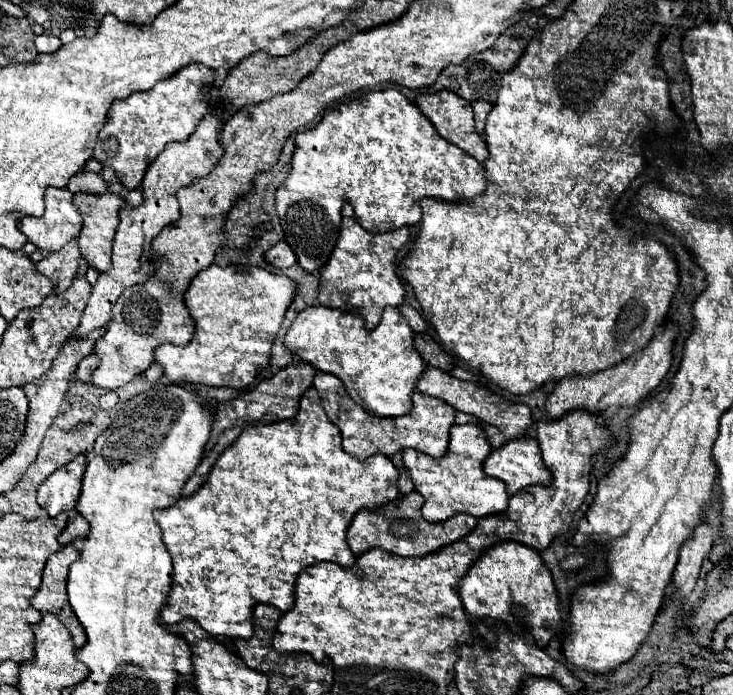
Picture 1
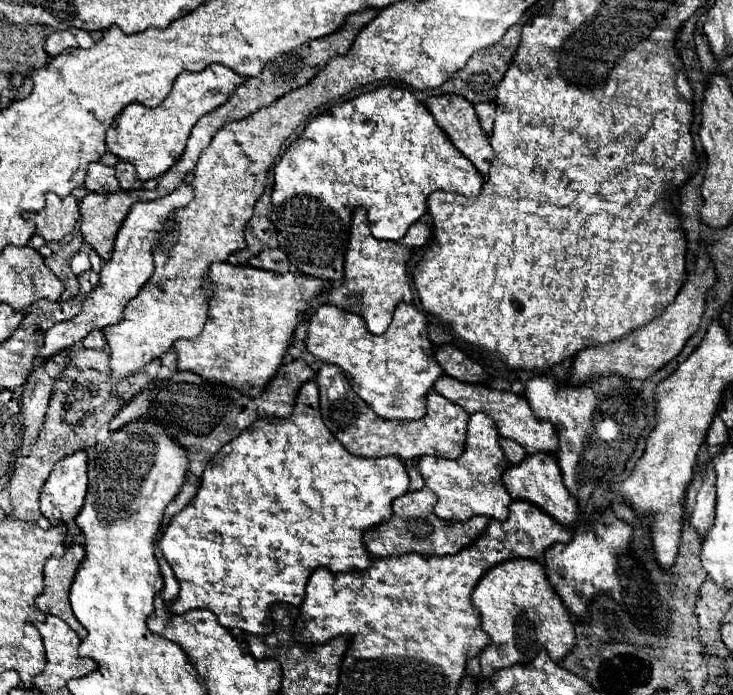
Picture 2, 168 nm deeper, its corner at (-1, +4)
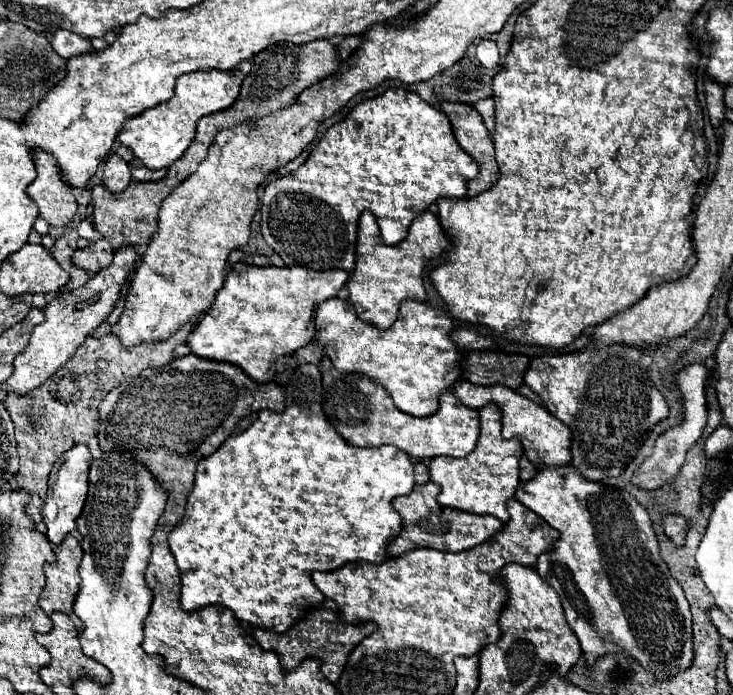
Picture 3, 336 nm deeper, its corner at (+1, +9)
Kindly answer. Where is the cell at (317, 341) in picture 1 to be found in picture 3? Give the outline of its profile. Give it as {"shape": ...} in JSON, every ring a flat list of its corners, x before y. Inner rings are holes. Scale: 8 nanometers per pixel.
{"shape":[[342,298,324,300,316,310,314,322,316,322,316,344,332,360,334,368,342,374,356,372,356,374,362,374,362,376,374,380,390,394,390,398,394,400,394,406,406,414,414,414,414,416,434,414,434,410,438,408,440,392,452,388,454,382,458,382,458,378,462,376,462,368,460,368,462,352,448,338,450,332,454,330,452,318,446,312,442,312,440,308,430,308,424,302,404,300,400,304,400,314,398,314,396,322,388,330,380,330,372,324,362,322,356,316,356,310,352,308,352,304]]}

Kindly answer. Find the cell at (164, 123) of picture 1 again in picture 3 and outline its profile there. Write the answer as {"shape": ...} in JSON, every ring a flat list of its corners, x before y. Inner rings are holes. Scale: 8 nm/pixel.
{"shape":[[242,62,242,68,234,68,230,72,206,70,206,72,182,74,176,82,176,94,168,102,158,104,124,122,124,128,118,134,118,142,126,146,128,150,132,150,134,158,142,160,144,166,150,170,172,166,190,146,196,132,196,122,206,114,214,114,234,104,234,100,238,98,242,80,250,72,250,68,252,68,252,62]]}

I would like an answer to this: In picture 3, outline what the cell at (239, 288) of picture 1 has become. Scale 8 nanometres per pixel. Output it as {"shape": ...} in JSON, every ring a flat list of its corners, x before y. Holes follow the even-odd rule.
{"shape":[[238,262,236,274,234,270,228,272,216,302,190,332,186,340,190,354,240,366,252,380,268,384,274,380,278,356,292,354,314,340,314,308,326,298,334,298,348,276,342,270,316,272,302,266,262,268]]}

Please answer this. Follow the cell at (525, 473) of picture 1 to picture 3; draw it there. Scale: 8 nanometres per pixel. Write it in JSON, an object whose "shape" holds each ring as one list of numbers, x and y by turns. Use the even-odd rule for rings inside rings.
{"shape":[[568,464,568,466,554,466,554,468,540,466,536,470,536,474,528,482,520,482,518,484,516,498,524,506,528,506,530,510,534,510,540,518,544,518,552,528,556,528,560,532,560,538,558,538,558,542,554,542,552,550,538,556,536,570,558,592,558,596,562,600,562,606,564,606,566,620,568,620,570,628,574,630,574,634,578,636,580,646,582,646,582,652,584,652,588,664,594,664,594,660,598,656,606,654,606,652,624,652,624,654,630,654,636,660,640,660,646,668,654,670,656,676,672,676,674,672,680,672,682,668,688,668,690,666,690,660,692,660,692,620,690,620,688,600,686,600,682,588,678,586,678,582,670,576,666,562,658,554,658,542,656,542,656,536,654,536,654,530,652,530,652,522,650,522,650,516,648,516,646,508,642,508,632,494,628,494,626,490,618,490,618,488,612,488,612,486,608,488,604,484,590,482,590,480,578,476,578,472,574,472,574,468]]}

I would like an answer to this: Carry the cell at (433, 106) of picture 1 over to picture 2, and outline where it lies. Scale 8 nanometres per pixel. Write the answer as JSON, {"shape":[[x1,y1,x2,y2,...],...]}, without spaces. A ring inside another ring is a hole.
{"shape":[[440,95,440,97,430,97,426,101,426,107,430,109,430,113,434,115,434,119,438,121,438,125,442,127,442,131,450,137,450,141,456,145,456,149,466,155,474,165,476,169,484,175,484,179,488,179,488,171,490,171,490,163,494,159,494,151,492,151,492,145,488,141,488,135,482,131,480,127,480,121,476,117,476,111,474,111,474,105,470,101,466,101,464,97,458,97,458,95]]}

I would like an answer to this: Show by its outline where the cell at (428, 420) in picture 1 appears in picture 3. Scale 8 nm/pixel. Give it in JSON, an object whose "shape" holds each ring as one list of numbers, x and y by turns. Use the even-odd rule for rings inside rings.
{"shape":[[328,356,320,362,322,388,324,388,324,414,334,430,352,446,382,446,394,444,412,458,430,460,436,456,454,456,464,458,476,446,480,434,478,410,472,410,460,404,450,390,440,394,438,410,426,418,416,418,394,408,386,390,376,386,372,380,366,380,360,374,340,374]]}

